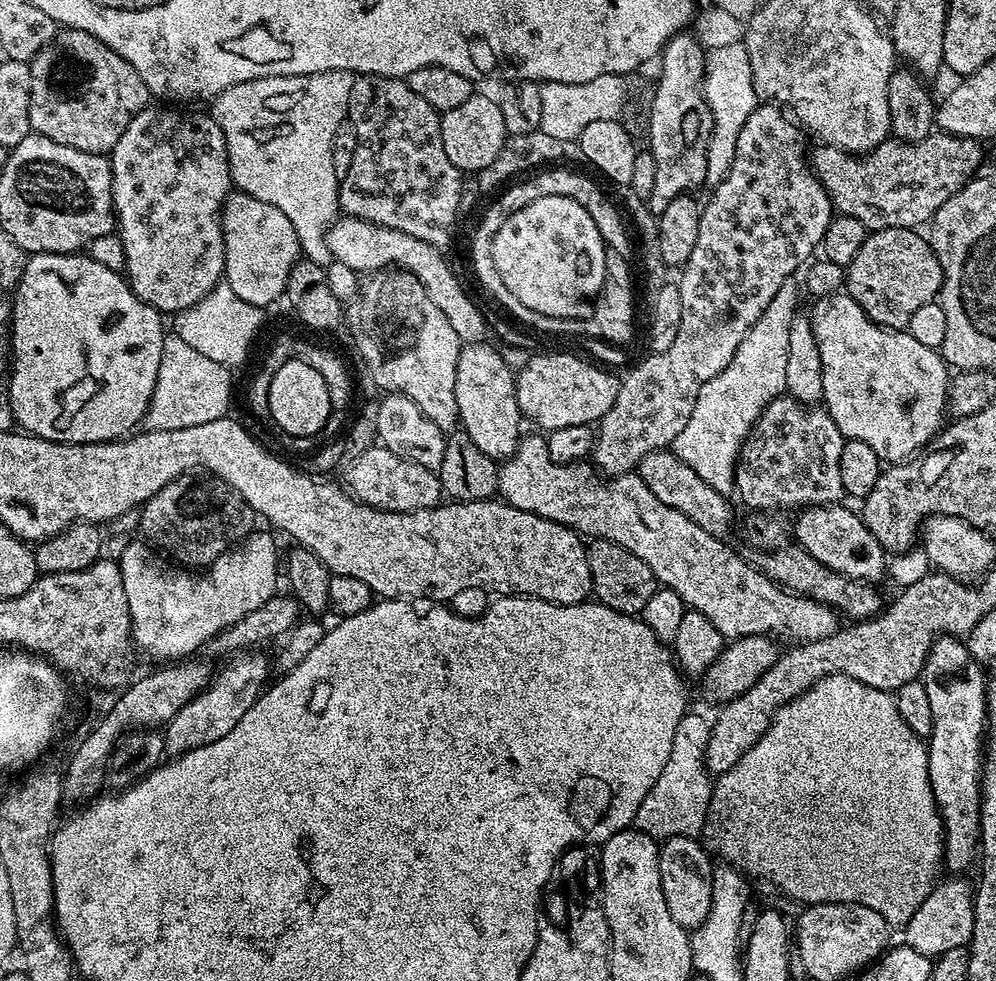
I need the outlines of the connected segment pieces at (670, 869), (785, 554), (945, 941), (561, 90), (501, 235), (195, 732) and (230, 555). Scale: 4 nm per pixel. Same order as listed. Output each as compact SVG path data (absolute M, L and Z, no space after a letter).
M670 836L661 843L659 854L659 877L666 908L678 926L689 930L696 929L704 921L712 901L714 864L708 858L707 849L698 843L695 837Z
M781 546L775 550L768 550L763 553L758 568L781 588L787 589L790 593L799 596L806 596L819 603L827 604L837 613L845 612L852 622L871 620L873 616L881 611L880 596L875 592L871 583L863 580L849 580L848 577L838 574L834 570L819 564L817 560L799 546Z
M948 878L952 880L941 879L914 910L908 924L903 925L904 932L903 943L909 948L918 950L918 954L929 958L935 958L946 954L946 950L958 950L972 943L974 934L974 910L972 901L974 899L974 888L970 883L967 884L964 878Z
M606 74L590 82L543 82L540 84L542 94L542 122L540 130L553 138L575 140L590 122L615 120L624 108L624 99L628 96L629 81L623 76Z
M543 196L534 198L530 206L522 206L522 210L510 214L510 218L502 222L502 230L498 230L492 243L492 265L502 274L504 290L515 303L540 316L575 320L589 311L587 300L595 301L604 288L608 251L598 226L594 226L594 218L590 218L574 198Z
M248 650L237 655L233 664L228 664L224 669L213 675L212 681L203 688L199 694L163 729L164 750L169 757L175 758L186 754L190 750L198 750L202 746L210 746L210 742L218 742L218 738L230 734L238 722L246 715L246 710L254 706L254 702L264 691L268 676L270 677L270 660L264 657L260 650Z
M253 531L247 540L240 541L235 548L228 549L213 564L200 571L185 570L180 566L168 568L169 561L147 543L126 545L124 553L118 556L118 563L122 570L122 582L126 586L135 647L152 656L161 656L164 662L183 661L199 653L223 628L238 622L238 618L250 614L250 610L258 610L262 602L269 600L277 591L276 544L272 541L271 531L260 531Z

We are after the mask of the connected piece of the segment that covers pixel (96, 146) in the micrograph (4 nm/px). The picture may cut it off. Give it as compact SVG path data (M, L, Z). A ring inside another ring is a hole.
M64 28L57 31L55 38L52 39L52 43L45 46L30 61L30 126L32 127L32 132L35 135L50 138L54 142L62 142L62 146L70 146L74 150L82 150L83 152L111 153L112 147L118 142L118 138L122 138L122 134L126 134L126 126L130 126L132 119L141 110L149 107L149 104L150 93L146 82L142 82L142 78L138 78L138 70L134 70L134 66L130 66L130 62L126 62L126 58L122 58L117 52L110 50L110 46L106 46L101 40L94 38L94 34L86 34L86 30Z

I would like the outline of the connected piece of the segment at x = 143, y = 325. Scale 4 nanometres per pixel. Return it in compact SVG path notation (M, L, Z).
M86 254L29 255L12 301L8 397L13 421L27 435L63 444L97 444L127 437L143 421L154 394L166 335L160 320L161 313L139 300L121 273L106 270Z

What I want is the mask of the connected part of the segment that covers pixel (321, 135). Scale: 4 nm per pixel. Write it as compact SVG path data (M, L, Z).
M326 70L305 76L267 76L230 86L210 104L210 114L226 138L233 185L246 195L258 198L258 202L270 202L270 206L282 210L290 218L294 234L298 234L303 259L325 266L333 261L326 239L328 226L340 212L340 180L334 174L330 150L338 126L345 123L350 86L355 81L356 76L346 70Z

